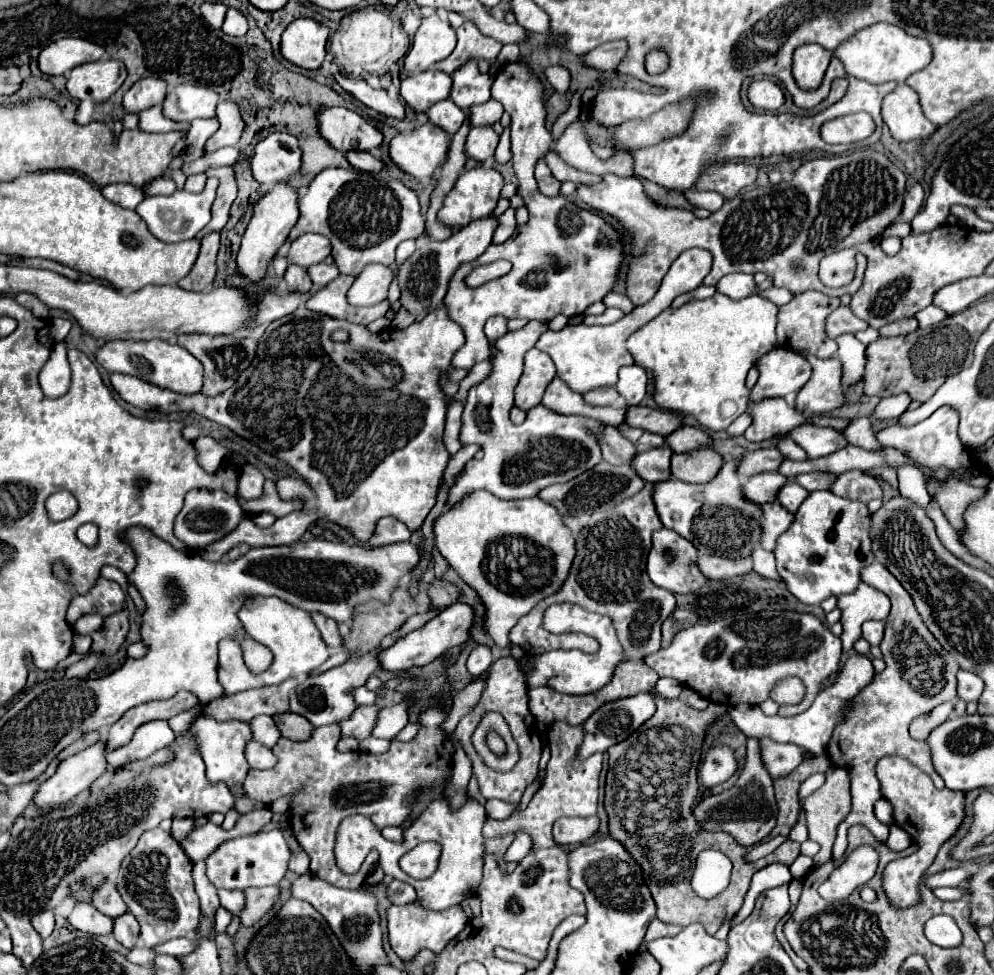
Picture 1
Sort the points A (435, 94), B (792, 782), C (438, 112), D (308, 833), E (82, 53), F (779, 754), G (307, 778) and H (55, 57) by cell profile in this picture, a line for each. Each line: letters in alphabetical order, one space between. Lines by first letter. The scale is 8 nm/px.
A
B
C
D G
E H
F

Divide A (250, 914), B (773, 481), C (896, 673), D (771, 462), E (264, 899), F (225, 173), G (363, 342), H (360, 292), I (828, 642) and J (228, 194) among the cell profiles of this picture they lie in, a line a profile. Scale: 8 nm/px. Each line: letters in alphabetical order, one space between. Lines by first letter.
A E
B
C
D
F J
G
H
I

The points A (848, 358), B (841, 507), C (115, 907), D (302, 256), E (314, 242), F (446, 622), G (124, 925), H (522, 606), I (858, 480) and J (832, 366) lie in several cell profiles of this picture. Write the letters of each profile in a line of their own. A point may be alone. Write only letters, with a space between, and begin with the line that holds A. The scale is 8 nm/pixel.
A
B
C
D E
F
G
H
I
J

